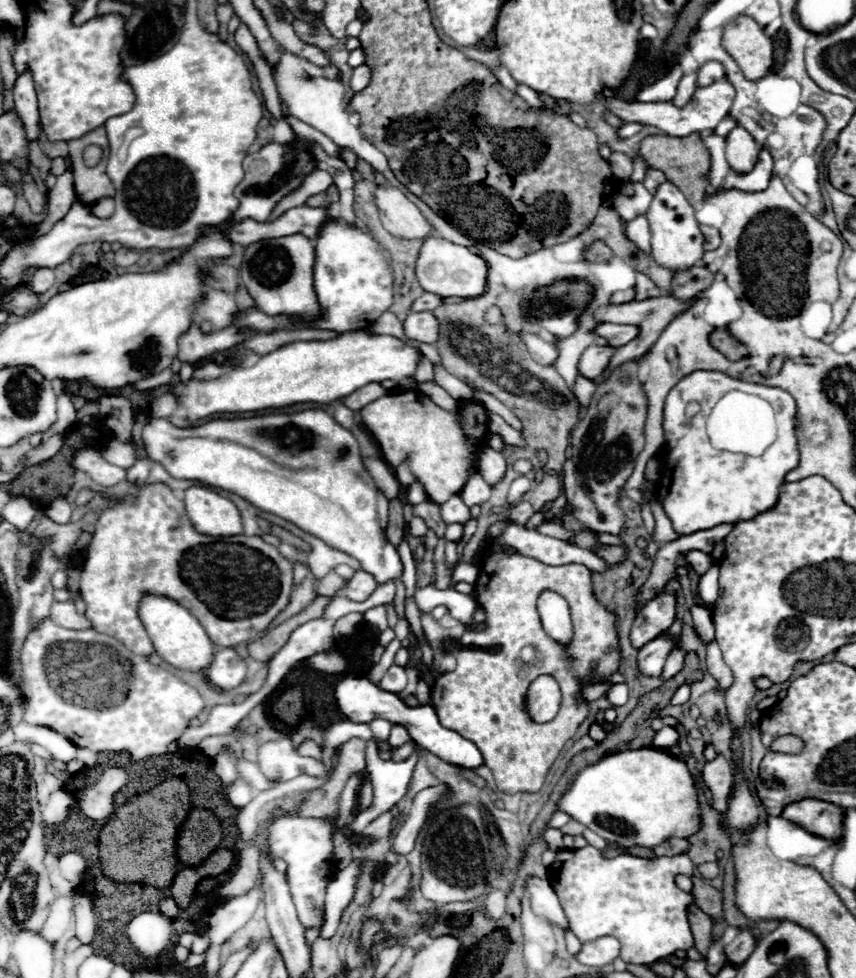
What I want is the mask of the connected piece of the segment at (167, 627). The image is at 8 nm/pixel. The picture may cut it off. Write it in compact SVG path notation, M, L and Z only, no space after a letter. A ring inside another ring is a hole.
M144 593L140 599L138 615L140 615L140 621L152 641L156 653L166 663L170 663L172 667L184 669L184 671L194 671L194 673L198 673L200 669L210 665L210 661L214 657L214 645L212 645L210 637L206 635L204 627L196 621L196 617L192 617L192 613L188 609L184 609L180 603L176 603L170 597L164 597L164 595Z

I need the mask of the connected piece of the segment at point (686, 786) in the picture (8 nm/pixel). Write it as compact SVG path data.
M656 747L610 753L586 765L562 793L558 811L622 847L654 847L666 837L688 837L700 829L694 783L686 763Z

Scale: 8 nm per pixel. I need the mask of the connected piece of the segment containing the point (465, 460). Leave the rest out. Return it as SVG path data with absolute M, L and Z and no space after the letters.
M400 391L400 393L394 393L394 395L388 393L388 395L372 401L360 413L362 413L364 425L368 427L368 431L378 441L384 459L392 467L398 467L406 459L416 481L420 481L424 485L428 501L432 501L436 505L446 503L452 495L458 495L464 489L466 481L476 471L478 451L482 447L486 433L488 433L488 415L486 415L486 409L480 401L476 401L476 399L460 401L456 405L456 411L444 411L438 405L427 405L427 398L425 397L424 405L410 405L410 391Z

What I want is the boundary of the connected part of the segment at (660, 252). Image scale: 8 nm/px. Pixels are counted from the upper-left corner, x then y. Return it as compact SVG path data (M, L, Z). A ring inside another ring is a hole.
M664 181L658 185L652 203L646 211L646 217L652 233L652 255L660 265L676 271L702 263L704 235L698 229L698 221L694 219L692 205L686 201L682 191L672 181Z

